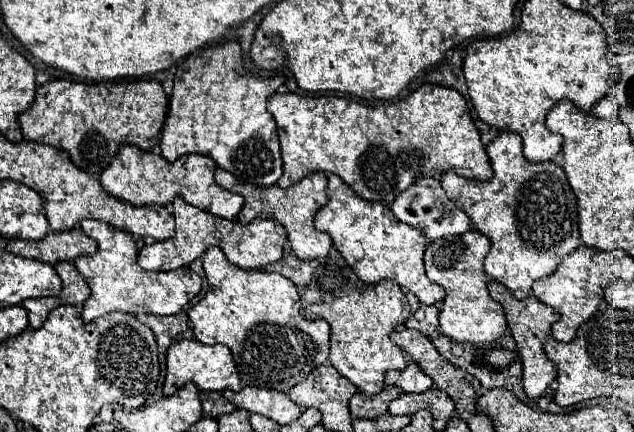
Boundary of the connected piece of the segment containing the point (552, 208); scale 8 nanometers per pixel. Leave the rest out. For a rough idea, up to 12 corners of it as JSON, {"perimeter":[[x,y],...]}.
{"perimeter":[[516,133],[494,177],[442,189],[492,243],[484,271],[516,299],[578,249],[574,191]]}

